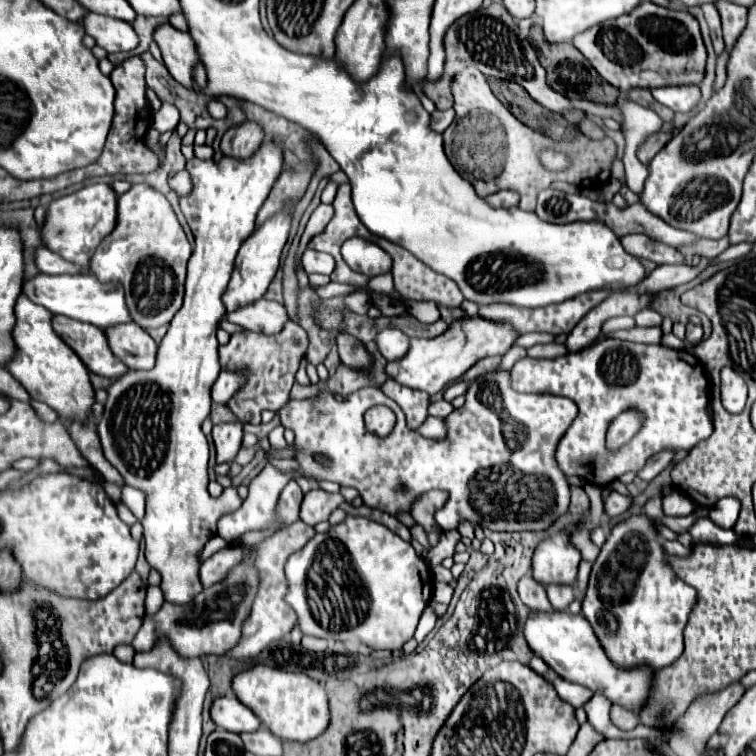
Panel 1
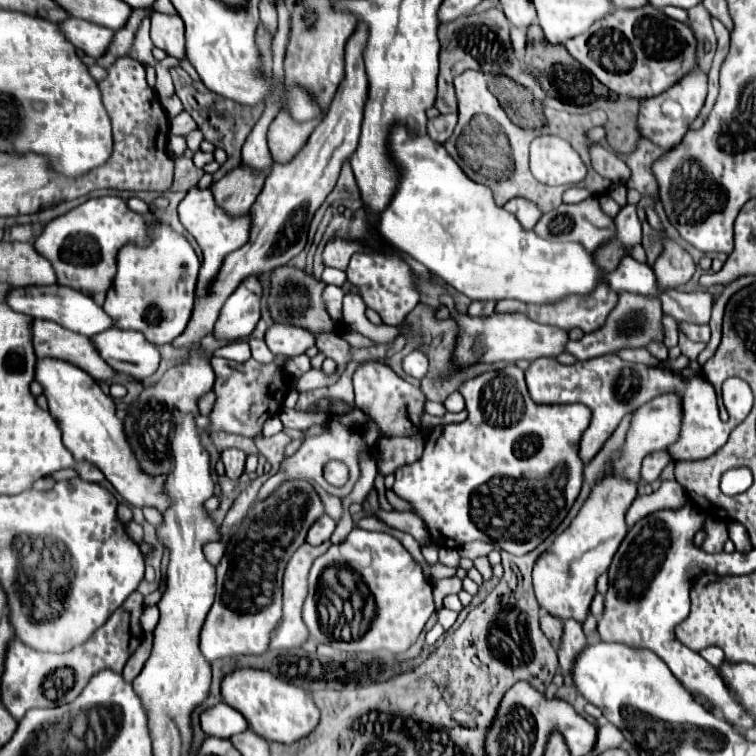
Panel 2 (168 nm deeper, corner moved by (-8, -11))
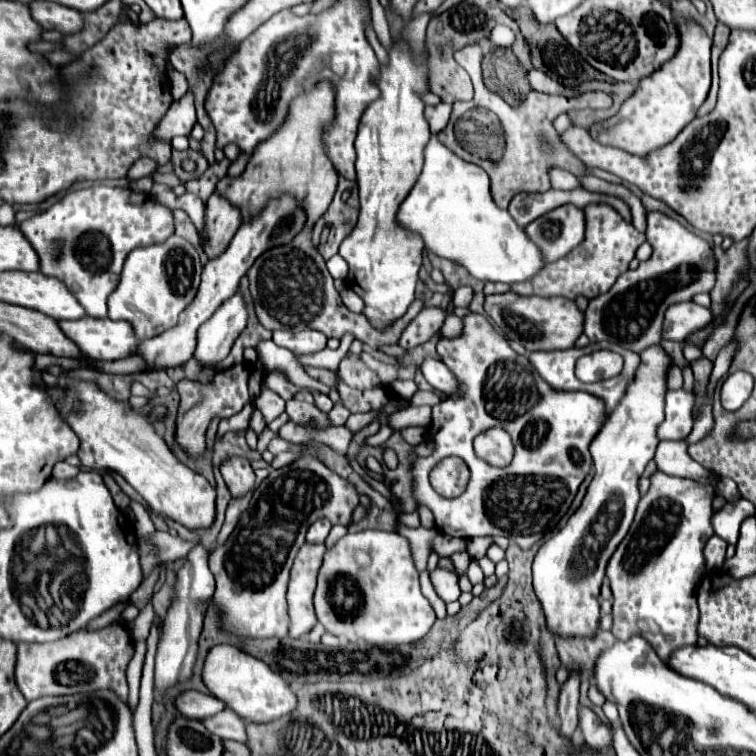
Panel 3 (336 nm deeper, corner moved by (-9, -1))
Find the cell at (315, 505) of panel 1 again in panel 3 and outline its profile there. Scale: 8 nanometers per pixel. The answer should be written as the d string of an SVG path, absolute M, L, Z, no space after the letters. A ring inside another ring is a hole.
M317 519L317 521L309 527L309 531L307 531L307 541L309 541L309 543L321 543L321 541L325 541L325 537L329 535L329 529L331 529L331 521L327 521L327 519Z

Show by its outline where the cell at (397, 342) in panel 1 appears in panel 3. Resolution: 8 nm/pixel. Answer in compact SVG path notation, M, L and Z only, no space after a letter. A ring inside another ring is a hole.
M425 357L421 363L421 371L425 375L425 379L439 391L443 391L445 395L451 395L457 391L457 381L455 377L449 373L449 369L443 365L441 359L433 359L433 357Z

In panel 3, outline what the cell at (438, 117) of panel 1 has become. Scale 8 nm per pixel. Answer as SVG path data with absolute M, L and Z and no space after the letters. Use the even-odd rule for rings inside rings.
M439 103L439 105L435 105L435 107L427 107L425 113L427 113L427 121L429 121L429 127L431 127L431 133L439 133L439 131L443 131L445 125L449 123L451 105Z

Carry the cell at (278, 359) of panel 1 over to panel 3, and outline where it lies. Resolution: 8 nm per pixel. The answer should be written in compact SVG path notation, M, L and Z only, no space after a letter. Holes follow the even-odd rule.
M235 365L229 369L221 369L215 373L211 383L199 383L191 379L181 379L177 383L177 391L181 395L181 405L177 413L177 443L189 453L189 455L201 455L205 453L205 431L209 429L209 423L219 417L219 419L229 419L237 415L249 401L249 365Z

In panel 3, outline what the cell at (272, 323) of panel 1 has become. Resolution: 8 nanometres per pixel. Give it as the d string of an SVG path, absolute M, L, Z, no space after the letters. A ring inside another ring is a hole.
M279 329L279 331L273 331L273 341L279 347L285 347L293 353L315 353L327 345L327 337L323 333L311 331L311 329L297 331L297 333L287 331L287 329Z

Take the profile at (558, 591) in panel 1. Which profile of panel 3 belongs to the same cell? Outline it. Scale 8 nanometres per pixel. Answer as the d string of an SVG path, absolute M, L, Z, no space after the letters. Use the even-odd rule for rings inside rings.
M571 669L567 681L561 685L561 693L559 693L559 719L561 719L561 729L559 733L567 739L573 737L575 729L577 729L577 707L579 707L579 679L581 679L581 671L579 669Z

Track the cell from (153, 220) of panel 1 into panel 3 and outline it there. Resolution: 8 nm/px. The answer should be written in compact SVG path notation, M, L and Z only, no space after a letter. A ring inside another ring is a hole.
M171 235L157 245L135 247L125 259L117 289L107 299L109 319L129 321L135 325L139 339L149 339L165 329L171 329L177 325L179 313L193 301L199 287L201 269L203 265L199 261L199 253L179 235Z

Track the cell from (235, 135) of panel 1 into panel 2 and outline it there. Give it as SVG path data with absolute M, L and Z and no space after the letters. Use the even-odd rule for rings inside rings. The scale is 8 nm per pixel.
M240 165L238 169L216 181L210 189L214 201L224 207L224 211L230 211L230 215L246 215L246 211L250 211L252 203L262 191L264 179L266 173Z

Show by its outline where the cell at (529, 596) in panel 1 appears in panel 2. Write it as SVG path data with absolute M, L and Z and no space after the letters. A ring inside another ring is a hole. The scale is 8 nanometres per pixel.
M540 611L540 625L542 625L544 635L550 639L552 647L558 651L558 643L560 643L560 639L562 639L562 627L564 627L564 623L562 623L560 619L552 617L550 613Z

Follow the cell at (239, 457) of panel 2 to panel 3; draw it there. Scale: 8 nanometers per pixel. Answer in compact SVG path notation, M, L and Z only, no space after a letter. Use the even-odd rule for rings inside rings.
M233 455L221 463L221 475L233 497L241 497L255 487L255 473L245 457Z

